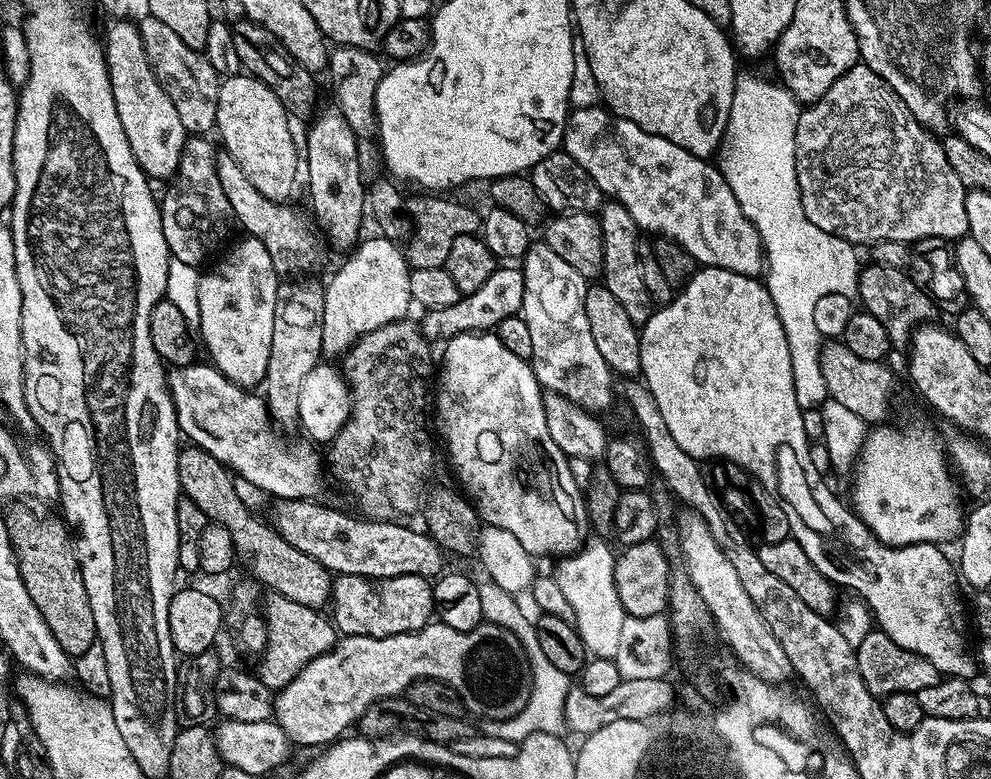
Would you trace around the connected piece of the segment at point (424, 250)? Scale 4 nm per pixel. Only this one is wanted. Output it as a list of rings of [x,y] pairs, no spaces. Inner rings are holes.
[[[440,194],[409,195],[406,200],[406,212],[410,217],[410,235],[406,241],[407,261],[412,268],[442,268],[450,258],[450,246],[463,236],[479,233],[482,228],[482,216],[468,204],[459,204],[456,200],[443,200]]]

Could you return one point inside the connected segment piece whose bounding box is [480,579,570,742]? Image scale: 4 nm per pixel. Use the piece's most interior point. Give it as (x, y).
(545, 712)

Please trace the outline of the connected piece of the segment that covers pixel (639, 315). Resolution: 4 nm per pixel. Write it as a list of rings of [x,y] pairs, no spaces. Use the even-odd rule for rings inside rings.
[[[608,202],[599,209],[598,219],[600,221],[600,233],[604,239],[603,287],[608,288],[610,294],[614,294],[614,298],[618,298],[618,302],[622,302],[622,310],[626,310],[626,314],[637,326],[643,326],[643,324],[652,317],[654,301],[652,295],[646,290],[646,282],[642,282],[642,266],[640,265],[638,250],[636,249],[638,229],[634,218],[630,214],[630,210],[626,210],[626,206],[615,202]]]

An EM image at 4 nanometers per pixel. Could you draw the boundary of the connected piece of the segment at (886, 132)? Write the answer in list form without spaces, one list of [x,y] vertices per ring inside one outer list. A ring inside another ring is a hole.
[[[857,62],[822,98],[818,98],[813,104],[807,105],[801,111],[796,123],[796,177],[800,187],[800,201],[802,210],[818,230],[826,230],[826,234],[834,234],[843,240],[849,240],[854,246],[876,246],[883,240],[903,240],[915,242],[920,239],[938,238],[947,242],[955,242],[968,231],[968,219],[966,218],[966,206],[964,198],[966,189],[964,183],[954,174],[950,162],[946,162],[944,145],[939,139],[935,140],[933,133],[927,127],[915,120],[914,114],[910,112],[906,104],[897,94],[895,87],[889,81],[884,80],[874,70],[867,67],[863,62]]]

